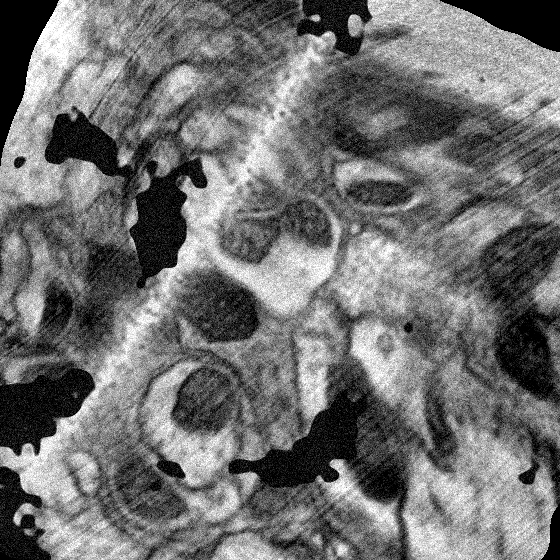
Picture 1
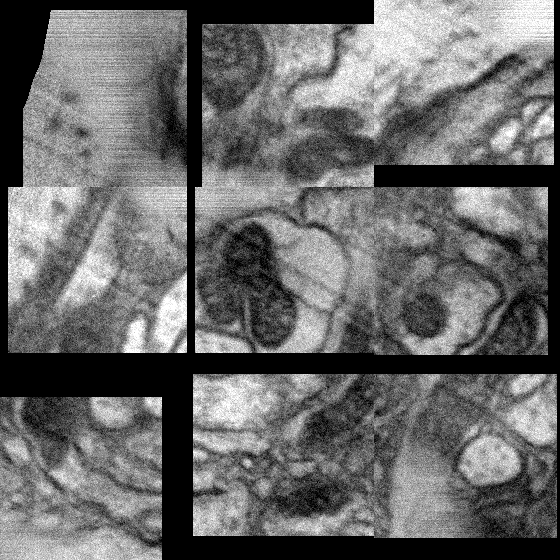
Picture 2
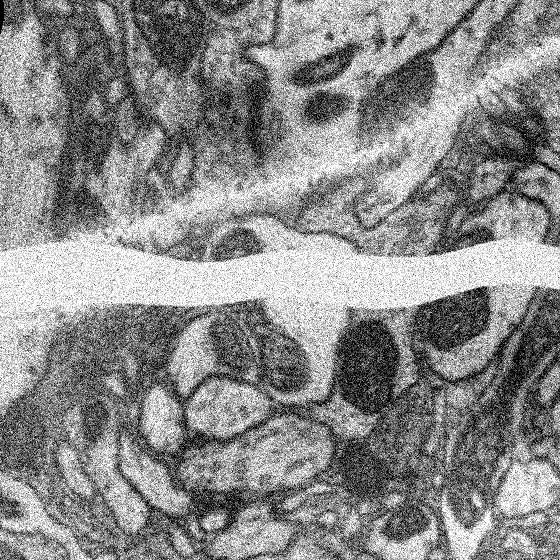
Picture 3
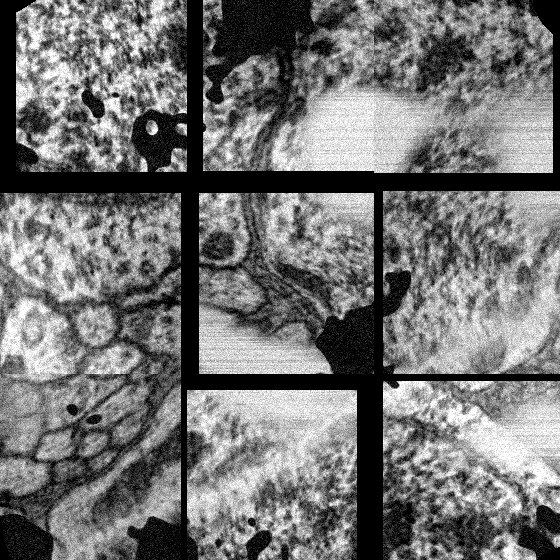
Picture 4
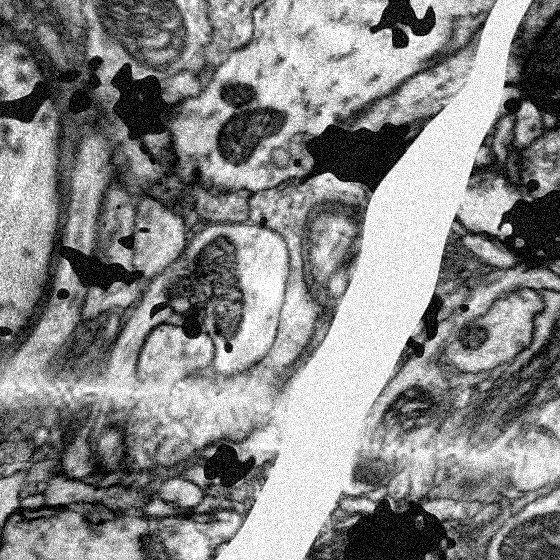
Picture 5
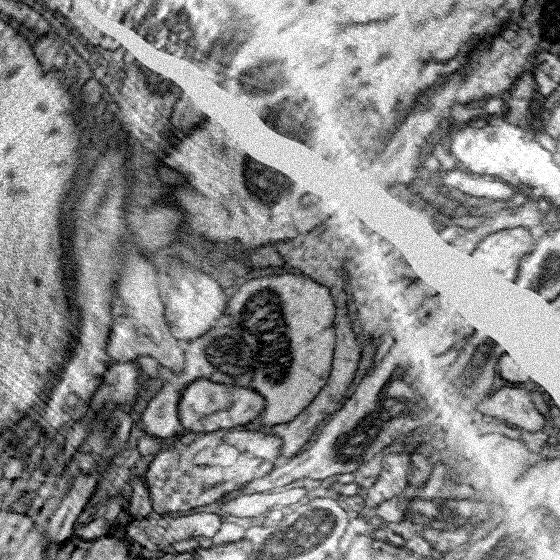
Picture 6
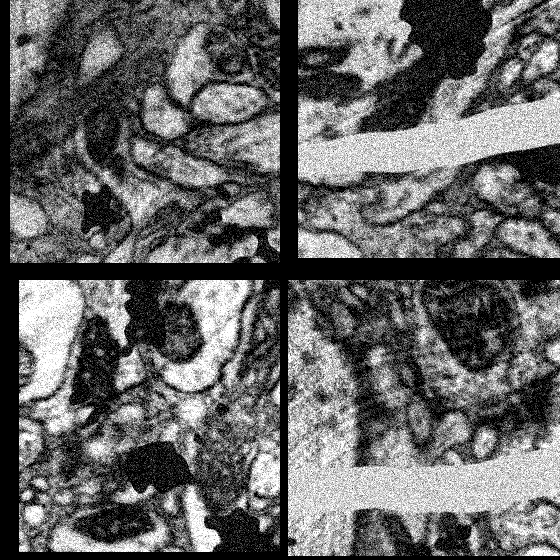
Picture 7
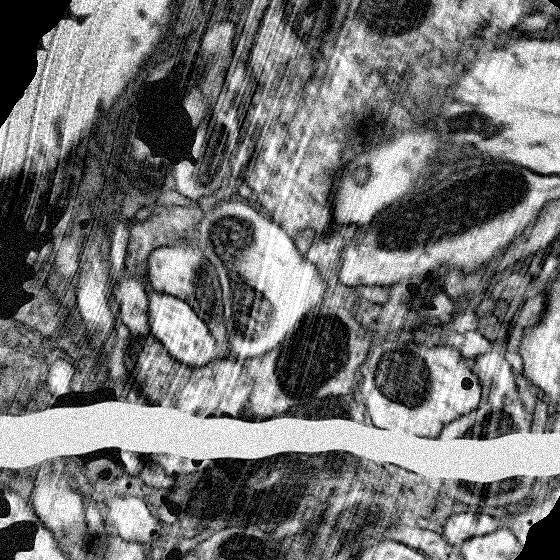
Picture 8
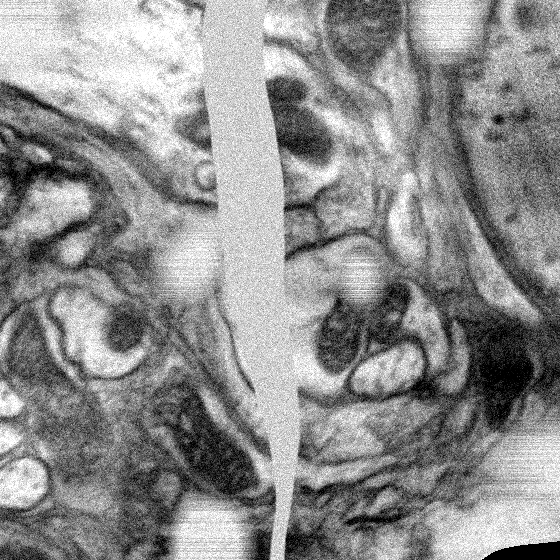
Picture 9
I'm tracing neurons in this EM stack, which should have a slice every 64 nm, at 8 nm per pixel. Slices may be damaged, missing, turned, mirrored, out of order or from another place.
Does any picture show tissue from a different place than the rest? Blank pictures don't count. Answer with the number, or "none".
4

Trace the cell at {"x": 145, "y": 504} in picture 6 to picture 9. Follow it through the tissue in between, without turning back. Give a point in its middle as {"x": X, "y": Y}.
{"x": 454, "y": 426}

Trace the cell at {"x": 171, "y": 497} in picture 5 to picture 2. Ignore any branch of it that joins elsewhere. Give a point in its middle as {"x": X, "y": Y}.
{"x": 199, "y": 480}

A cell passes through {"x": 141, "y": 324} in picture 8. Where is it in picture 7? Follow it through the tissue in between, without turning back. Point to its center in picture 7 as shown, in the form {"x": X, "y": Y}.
{"x": 161, "y": 117}

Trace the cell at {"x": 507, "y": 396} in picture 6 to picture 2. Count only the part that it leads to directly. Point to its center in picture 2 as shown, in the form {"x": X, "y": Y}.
{"x": 538, "y": 421}

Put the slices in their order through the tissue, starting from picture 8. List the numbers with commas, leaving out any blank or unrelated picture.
8, 1, 3, 7, 2, 9, 5, 6

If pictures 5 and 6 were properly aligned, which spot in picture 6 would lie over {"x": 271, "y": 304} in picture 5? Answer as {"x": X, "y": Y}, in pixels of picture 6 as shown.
{"x": 327, "y": 345}

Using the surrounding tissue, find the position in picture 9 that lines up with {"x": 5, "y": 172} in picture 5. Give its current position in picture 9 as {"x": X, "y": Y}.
{"x": 507, "y": 153}

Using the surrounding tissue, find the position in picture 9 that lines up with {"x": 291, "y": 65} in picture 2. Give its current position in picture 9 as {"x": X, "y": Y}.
{"x": 300, "y": 34}

